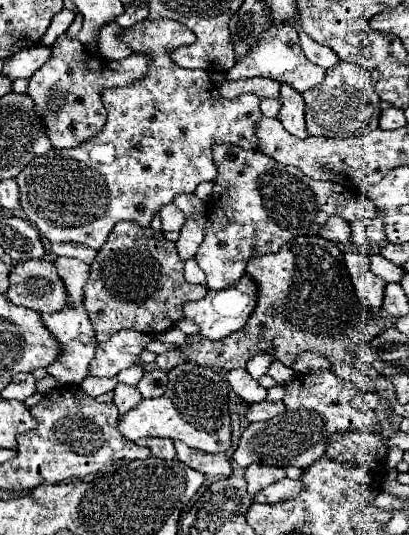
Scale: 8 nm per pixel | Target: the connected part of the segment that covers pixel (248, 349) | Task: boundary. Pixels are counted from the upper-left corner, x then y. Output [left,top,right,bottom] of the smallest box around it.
[157,236,385,379]

